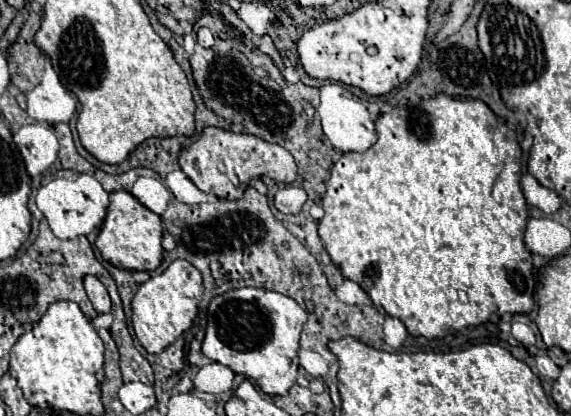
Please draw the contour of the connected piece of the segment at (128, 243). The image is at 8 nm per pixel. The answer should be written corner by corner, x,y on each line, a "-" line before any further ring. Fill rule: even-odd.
128,191
110,193
108,215
96,239
96,249
104,261
128,271
154,271
162,261
162,219
138,203

